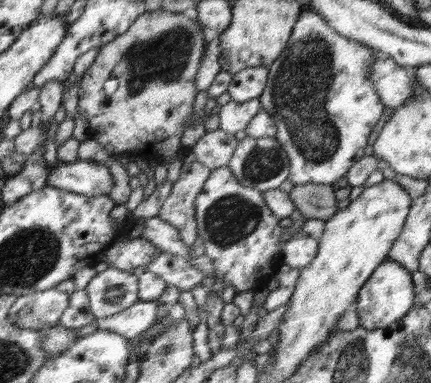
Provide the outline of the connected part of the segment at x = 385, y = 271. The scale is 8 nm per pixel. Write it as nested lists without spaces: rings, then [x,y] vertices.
[[[397,260],[383,261],[382,265],[371,274],[369,281],[359,291],[355,303],[359,325],[366,330],[381,329],[406,317],[413,307],[413,301],[415,301],[413,289],[415,289],[413,279],[411,279],[411,273],[409,273],[407,267]]]

